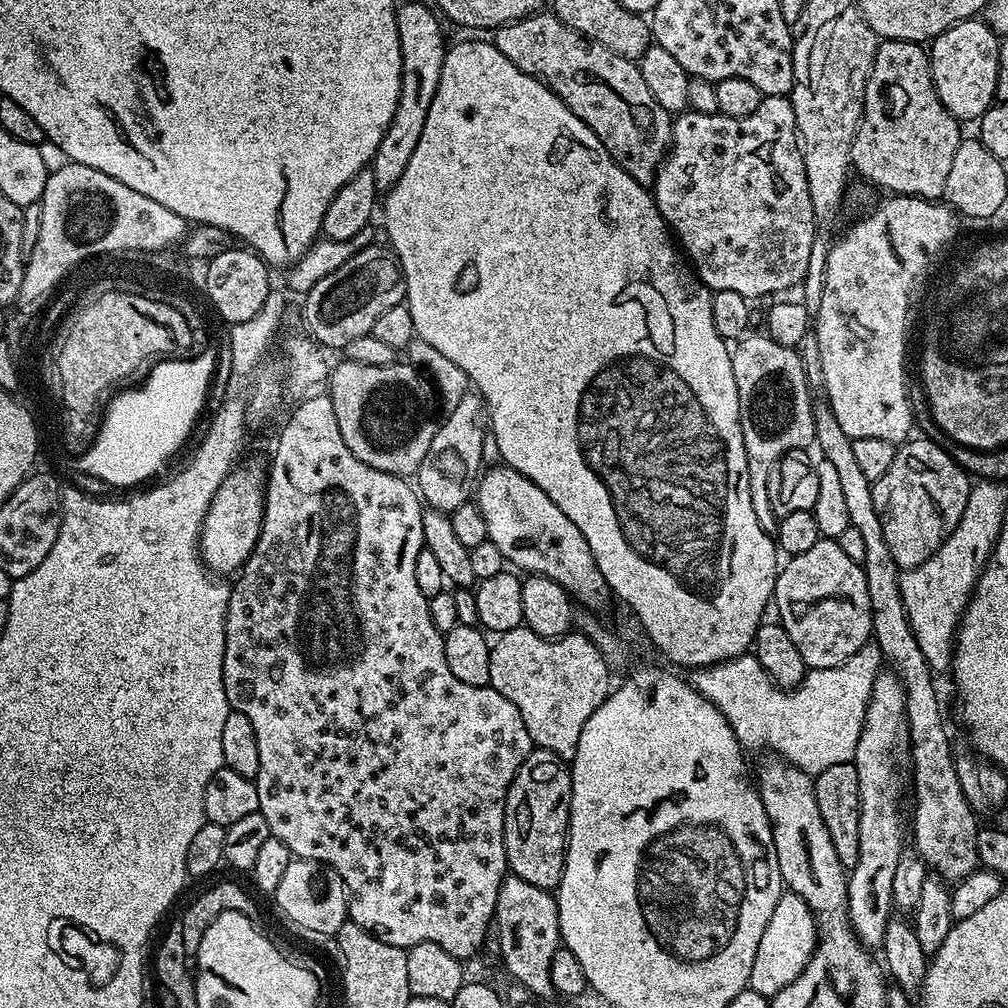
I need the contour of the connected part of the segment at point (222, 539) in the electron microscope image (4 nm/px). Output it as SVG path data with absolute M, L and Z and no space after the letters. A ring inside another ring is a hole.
M233 467L232 472L218 486L214 498L210 502L210 510L206 510L206 518L200 531L200 557L209 573L239 573L250 554L256 549L260 537L260 527L264 521L264 496L266 493L266 472L263 468Z

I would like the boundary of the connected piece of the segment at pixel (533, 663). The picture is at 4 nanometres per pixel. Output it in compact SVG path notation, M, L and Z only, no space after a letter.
M518 627L509 632L501 632L491 645L490 654L490 686L498 690L514 706L518 706L518 714L522 714L522 722L526 722L526 730L530 734L533 745L545 748L558 758L571 762L576 757L578 738L582 738L582 726L602 706L610 691L608 684L609 661L604 659L600 645L588 636L579 636L579 631L573 630L559 640L547 640L534 634L526 627Z

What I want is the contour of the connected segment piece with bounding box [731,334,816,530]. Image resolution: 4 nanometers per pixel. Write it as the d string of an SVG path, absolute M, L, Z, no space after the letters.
M753 334L745 335L743 338L735 341L734 347L731 349L732 354L732 369L734 370L734 382L738 386L738 406L740 407L740 425L742 426L742 438L744 439L744 445L746 446L746 466L748 467L748 481L750 482L750 502L754 506L754 518L758 518L758 526L762 526L766 530L772 530L775 529L777 523L778 523L778 517L774 514L774 510L770 506L770 494L768 493L768 475L770 474L770 470L772 467L775 466L777 462L780 461L781 456L786 456L789 454L796 454L799 453L801 450L808 450L804 448L812 448L813 445L816 443L815 438L815 416L812 413L813 409L813 403L814 403L814 392L813 389L809 387L807 376L806 376L806 370L802 366L802 358L800 357L800 353L797 351L797 349L794 348L787 348L786 346L778 346L778 342L774 342L769 336L766 334L760 334L760 336L752 336Z

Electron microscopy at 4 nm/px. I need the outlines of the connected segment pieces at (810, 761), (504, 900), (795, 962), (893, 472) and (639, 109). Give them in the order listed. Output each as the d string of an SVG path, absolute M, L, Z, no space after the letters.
M875 642L863 644L846 662L829 668L814 668L804 675L798 687L791 690L779 688L757 662L755 655L735 656L721 664L708 668L697 668L691 673L690 683L709 700L726 718L734 730L741 748L769 748L779 759L788 761L803 772L815 774L826 770L826 766L855 761L858 738L866 718L868 702L872 699L874 678L882 670L884 655Z
M514 875L504 877L498 890L495 920L501 926L502 968L513 976L525 993L536 996L553 995L550 982L550 958L562 947L555 895L547 888L530 886Z
M785 891L778 898L778 906L774 906L774 914L770 914L770 922L766 922L762 942L758 942L758 954L754 954L748 987L769 998L776 996L778 990L790 986L790 982L802 974L816 949L816 942L816 920L810 906L806 906L798 894Z
M912 438L897 447L894 462L890 462L890 470L886 470L882 478L874 481L872 492L874 509L877 510L878 518L881 520L886 544L900 570L918 567L936 553L938 546L942 546L945 538L958 526L962 510L966 510L969 487L968 473L957 466L954 458L950 458L950 454L946 454L941 445L923 438Z
M541 10L534 16L527 16L516 20L513 24L504 24L495 29L494 43L518 70L530 74L536 80L541 80L545 86L553 92L606 146L610 158L630 174L639 184L648 186L656 179L656 171L664 163L664 157L668 155L668 149L672 147L672 121L673 117L658 102L654 102L654 94L646 86L642 79L640 65L635 60L627 60L614 50L606 50L598 42L570 30L558 17L552 15L551 11Z

